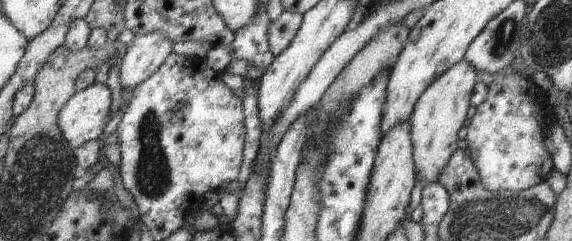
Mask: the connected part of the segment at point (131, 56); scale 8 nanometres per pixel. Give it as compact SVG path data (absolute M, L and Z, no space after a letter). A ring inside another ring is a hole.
M160 32L136 36L120 61L119 79L122 89L131 93L142 81L156 72L171 54L172 41Z

